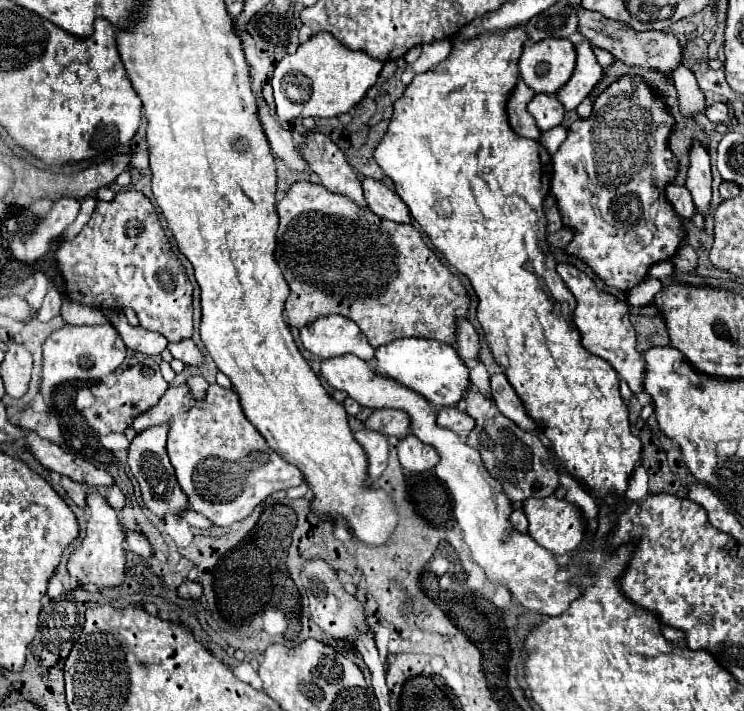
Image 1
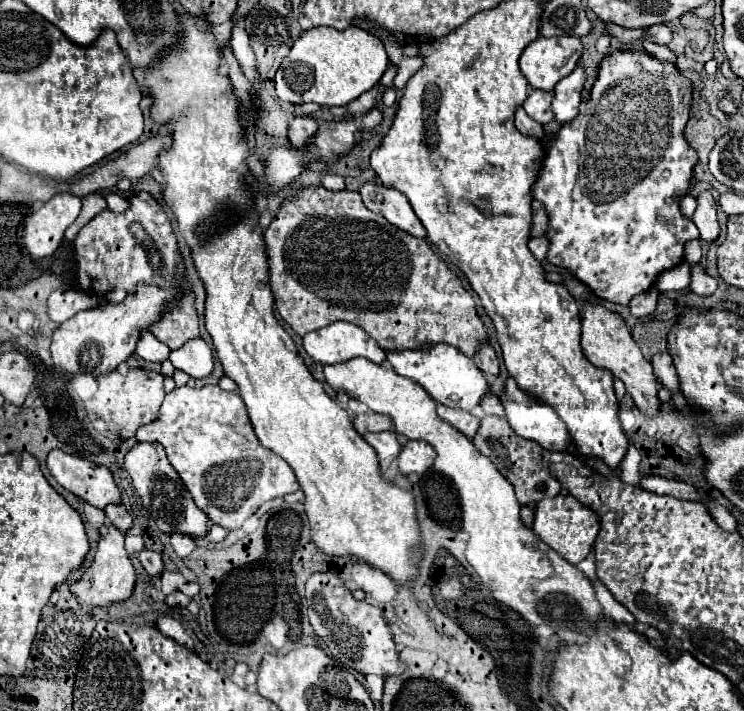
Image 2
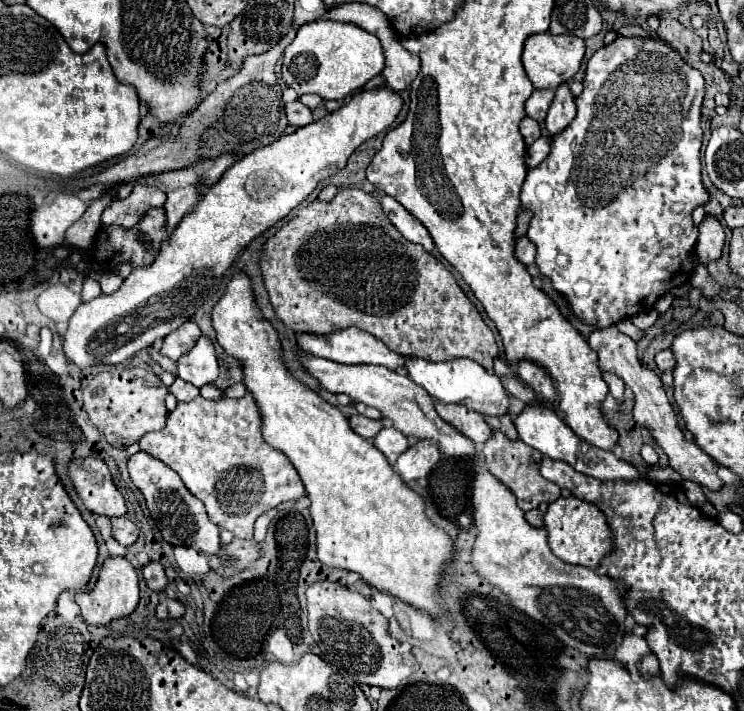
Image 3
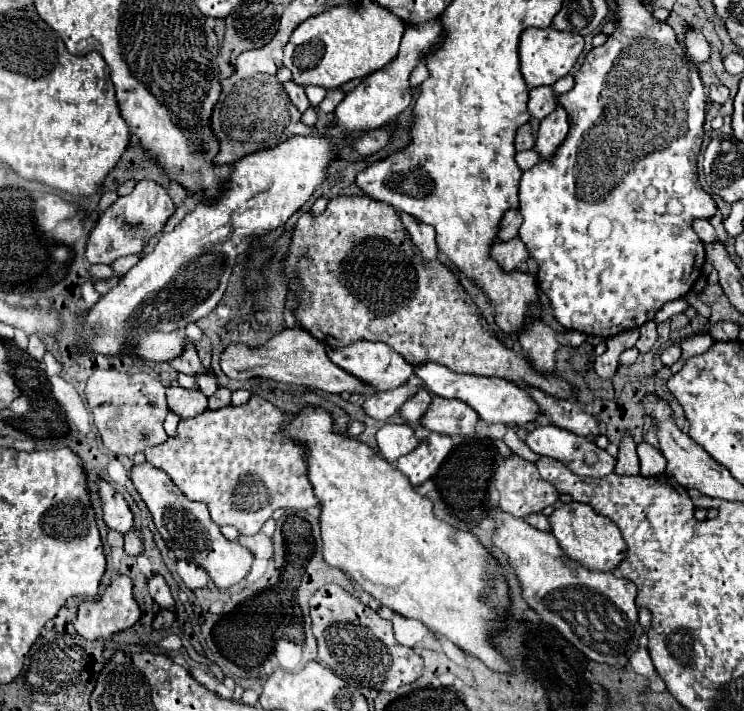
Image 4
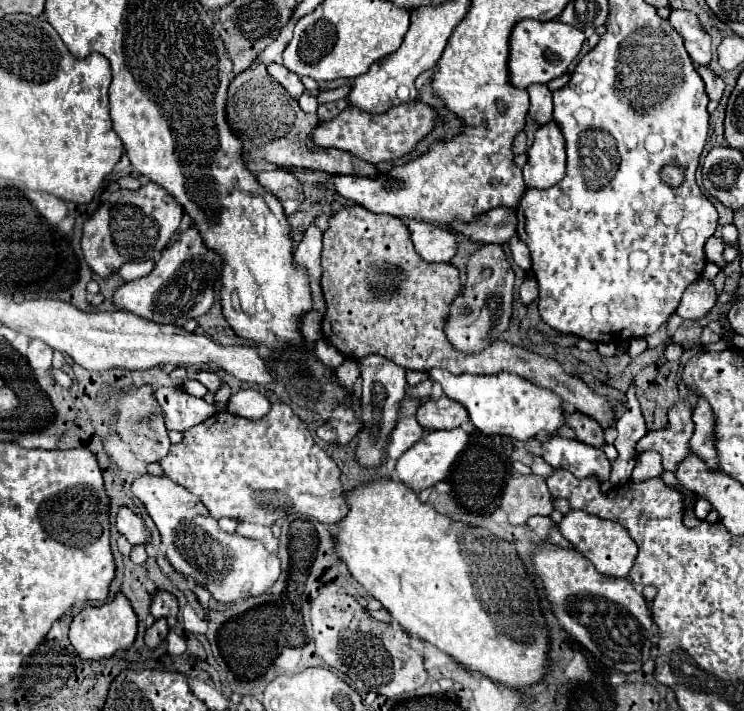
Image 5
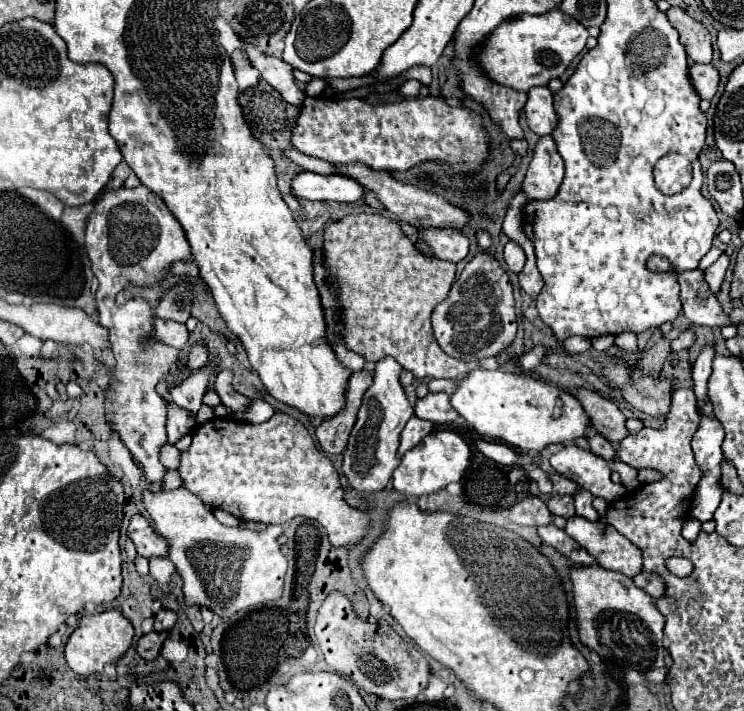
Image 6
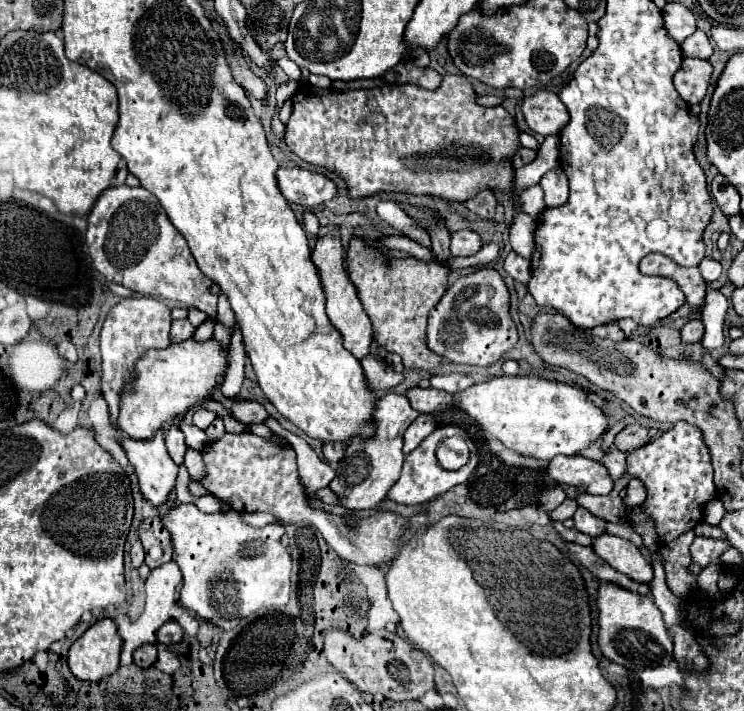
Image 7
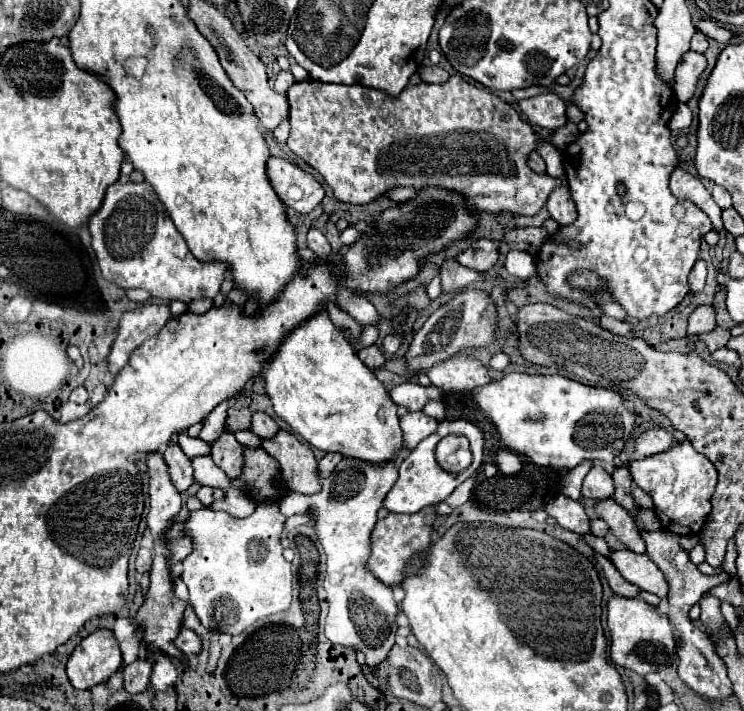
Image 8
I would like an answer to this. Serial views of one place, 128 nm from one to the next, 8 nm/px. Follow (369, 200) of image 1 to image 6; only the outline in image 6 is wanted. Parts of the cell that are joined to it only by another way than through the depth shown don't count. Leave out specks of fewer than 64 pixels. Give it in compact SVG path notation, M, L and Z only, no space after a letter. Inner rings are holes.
M428 228L418 232L418 238L424 238L434 250L436 258L440 260L460 262L468 256L468 250L470 250L470 240L460 230L452 230L452 228L446 228L446 230Z

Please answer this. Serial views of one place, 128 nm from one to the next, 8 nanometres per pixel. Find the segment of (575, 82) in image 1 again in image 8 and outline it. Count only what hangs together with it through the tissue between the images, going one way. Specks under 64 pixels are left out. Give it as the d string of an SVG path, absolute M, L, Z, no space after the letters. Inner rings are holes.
M564 186L556 188L556 190L550 194L546 206L548 206L550 216L552 216L560 226L570 226L570 224L576 220L576 216L578 216L578 214L576 214L576 204L574 204L568 188L564 188Z

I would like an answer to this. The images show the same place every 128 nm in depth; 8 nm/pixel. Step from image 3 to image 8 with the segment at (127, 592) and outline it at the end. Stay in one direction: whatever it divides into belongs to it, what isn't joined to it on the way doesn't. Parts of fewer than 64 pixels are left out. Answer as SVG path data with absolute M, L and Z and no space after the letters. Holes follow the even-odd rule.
M96 630L86 636L68 660L70 684L78 690L88 690L106 682L122 664L122 654L110 630Z

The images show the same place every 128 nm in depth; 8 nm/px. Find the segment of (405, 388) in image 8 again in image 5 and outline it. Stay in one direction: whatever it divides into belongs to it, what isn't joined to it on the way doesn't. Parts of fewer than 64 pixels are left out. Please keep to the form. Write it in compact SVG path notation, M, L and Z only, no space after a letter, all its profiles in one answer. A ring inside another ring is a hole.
M440 396L436 400L422 402L418 408L416 420L426 430L450 430L466 422L468 416L462 404L454 404L454 400L450 400L448 396Z

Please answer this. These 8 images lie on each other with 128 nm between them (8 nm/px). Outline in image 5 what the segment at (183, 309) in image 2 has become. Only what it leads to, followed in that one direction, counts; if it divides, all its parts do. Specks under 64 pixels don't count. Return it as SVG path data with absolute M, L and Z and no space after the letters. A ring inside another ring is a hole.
M200 372L198 374L198 380L210 390L210 392L218 392L224 384L224 380L218 376L218 374L210 374L210 372Z

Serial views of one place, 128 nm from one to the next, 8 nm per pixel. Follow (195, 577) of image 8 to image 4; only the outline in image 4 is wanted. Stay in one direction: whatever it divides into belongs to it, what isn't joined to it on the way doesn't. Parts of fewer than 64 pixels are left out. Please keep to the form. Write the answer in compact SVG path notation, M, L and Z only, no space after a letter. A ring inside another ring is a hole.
M144 462L140 466L134 466L130 472L130 480L142 500L146 502L154 524L158 532L162 534L166 546L174 552L178 560L190 560L192 564L204 568L218 590L226 590L234 584L238 584L252 568L254 556L248 548L244 548L238 542L230 542L220 534L220 528L210 520L208 508L202 502L188 500L178 486L166 476L166 472L154 468L152 464Z

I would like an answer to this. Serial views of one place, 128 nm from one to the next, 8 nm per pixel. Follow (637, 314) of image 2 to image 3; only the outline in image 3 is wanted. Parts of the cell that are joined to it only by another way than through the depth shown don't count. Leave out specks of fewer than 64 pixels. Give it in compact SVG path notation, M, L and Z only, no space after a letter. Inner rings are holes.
M654 310L654 312L646 312L646 314L640 314L640 316L634 316L634 318L630 318L630 322L632 322L636 328L646 330L646 328L650 328L650 326L656 322L656 318L658 318L658 312Z

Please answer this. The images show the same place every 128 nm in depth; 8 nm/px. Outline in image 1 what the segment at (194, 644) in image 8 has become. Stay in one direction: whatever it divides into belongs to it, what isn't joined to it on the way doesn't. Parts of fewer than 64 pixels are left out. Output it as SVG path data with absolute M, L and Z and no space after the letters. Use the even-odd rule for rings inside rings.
M126 532L126 544L128 544L128 548L130 548L132 552L136 552L136 554L140 554L140 556L144 556L144 558L150 558L150 556L154 554L154 550L152 550L152 546L148 544L146 536L142 536L142 534L138 534L138 532Z

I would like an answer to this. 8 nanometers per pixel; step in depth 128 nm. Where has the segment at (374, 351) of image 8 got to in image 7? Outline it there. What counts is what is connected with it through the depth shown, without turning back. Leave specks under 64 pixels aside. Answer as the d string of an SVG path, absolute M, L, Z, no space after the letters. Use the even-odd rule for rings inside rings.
M368 354L360 362L362 362L364 374L368 378L368 384L374 390L390 390L392 386L396 386L398 382L404 380L404 376L400 372L394 372L390 366L386 366L384 358L378 354Z

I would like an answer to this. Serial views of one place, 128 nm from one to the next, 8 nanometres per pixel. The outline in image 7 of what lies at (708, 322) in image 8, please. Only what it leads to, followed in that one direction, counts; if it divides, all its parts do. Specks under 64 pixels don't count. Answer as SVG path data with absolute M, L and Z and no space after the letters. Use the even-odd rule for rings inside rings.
M694 318L688 320L680 332L682 332L682 342L700 342L704 336L704 324L700 318Z

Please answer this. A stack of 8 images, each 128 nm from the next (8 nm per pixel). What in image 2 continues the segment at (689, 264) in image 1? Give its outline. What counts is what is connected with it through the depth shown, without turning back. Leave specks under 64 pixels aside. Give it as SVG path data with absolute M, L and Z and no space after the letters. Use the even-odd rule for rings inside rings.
M692 266L692 284L690 290L698 296L712 296L718 288L716 278L708 276L700 266Z

